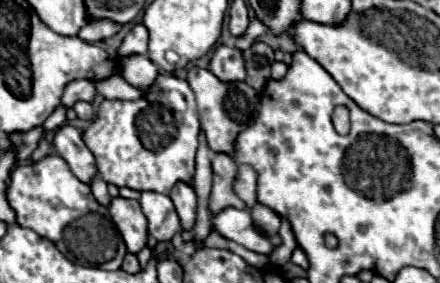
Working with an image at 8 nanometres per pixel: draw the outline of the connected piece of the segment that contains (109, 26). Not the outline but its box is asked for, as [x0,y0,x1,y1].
[78,18,122,42]

